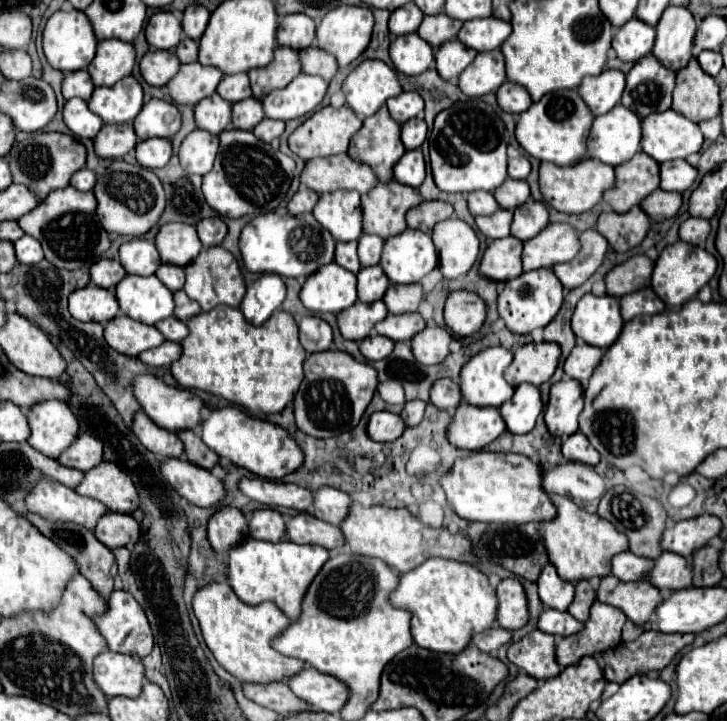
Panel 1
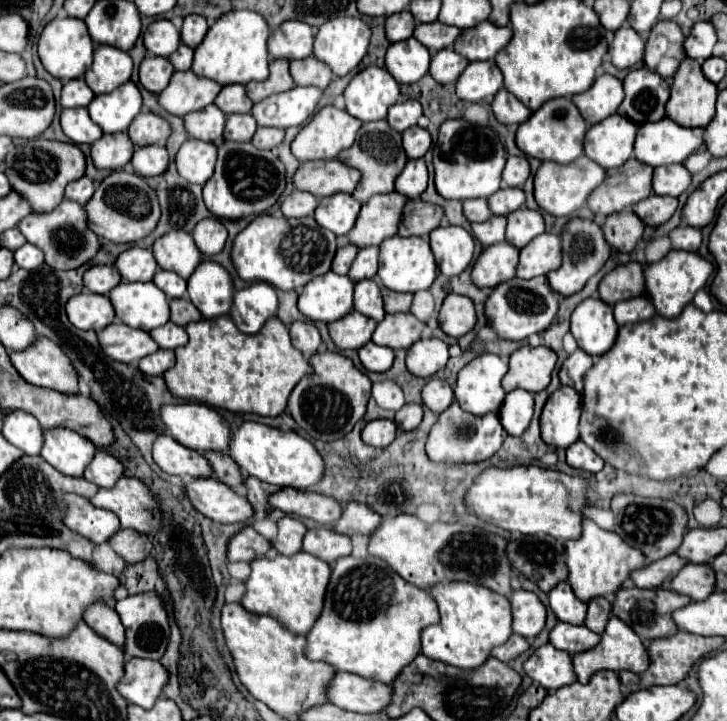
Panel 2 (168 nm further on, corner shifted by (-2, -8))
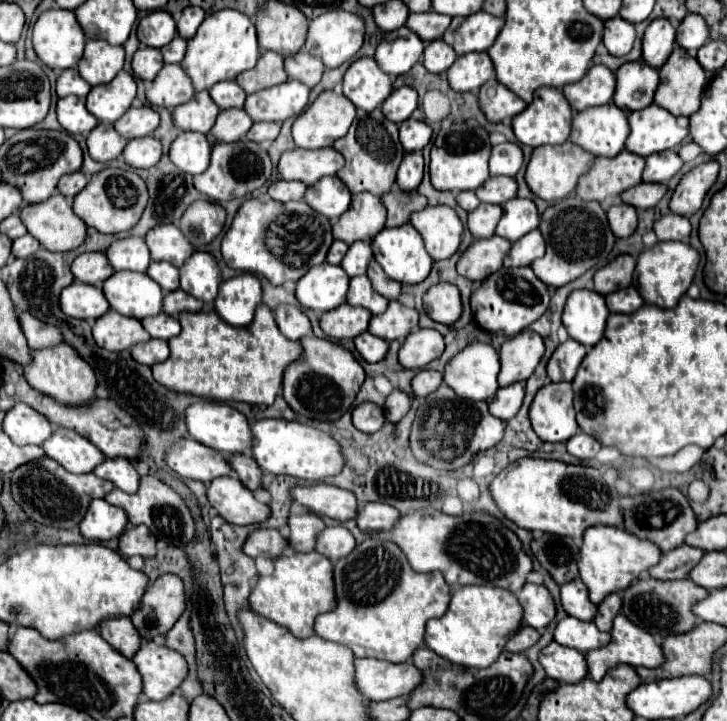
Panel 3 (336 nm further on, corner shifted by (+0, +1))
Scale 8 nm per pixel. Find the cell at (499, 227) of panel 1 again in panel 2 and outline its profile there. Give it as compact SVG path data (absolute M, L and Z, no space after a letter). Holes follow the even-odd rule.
M492 215L492 219L488 219L484 223L472 223L472 233L484 247L502 243L504 233L506 233L506 217Z

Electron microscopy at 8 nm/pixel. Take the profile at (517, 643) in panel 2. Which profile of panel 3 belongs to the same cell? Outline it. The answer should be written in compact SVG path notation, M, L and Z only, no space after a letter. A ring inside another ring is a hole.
M522 626L506 644L508 652L524 652L540 640L540 632L532 626Z

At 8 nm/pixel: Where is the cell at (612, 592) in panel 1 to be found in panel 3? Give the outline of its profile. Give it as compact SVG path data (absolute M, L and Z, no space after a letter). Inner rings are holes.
M652 578L646 582L636 582L624 592L622 614L636 626L650 632L656 638L656 642L662 642L666 636L680 634L680 632L686 634L696 626L696 616L692 614L692 606L696 602L704 600L706 596L708 596L708 592L688 578L686 580L670 580L670 582Z

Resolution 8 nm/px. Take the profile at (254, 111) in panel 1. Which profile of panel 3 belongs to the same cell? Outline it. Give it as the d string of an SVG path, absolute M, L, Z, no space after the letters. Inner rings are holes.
M220 110L216 124L212 130L206 134L210 144L220 144L220 142L236 142L240 140L252 126L252 118L244 110Z

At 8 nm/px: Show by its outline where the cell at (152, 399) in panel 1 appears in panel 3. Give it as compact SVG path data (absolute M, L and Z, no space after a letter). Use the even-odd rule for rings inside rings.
M200 400L200 402L186 408L186 422L188 422L190 438L194 438L196 442L200 442L204 446L210 446L218 452L242 454L242 452L252 448L252 430L250 430L248 418L228 404Z

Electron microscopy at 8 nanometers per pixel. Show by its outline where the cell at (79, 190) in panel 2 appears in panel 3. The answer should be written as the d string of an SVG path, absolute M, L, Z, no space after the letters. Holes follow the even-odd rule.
M72 172L72 174L66 174L60 178L58 182L58 190L66 196L66 198L74 198L84 186L88 184L86 176L82 172Z

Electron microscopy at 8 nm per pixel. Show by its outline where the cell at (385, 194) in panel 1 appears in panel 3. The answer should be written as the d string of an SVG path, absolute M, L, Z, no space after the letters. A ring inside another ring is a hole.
M354 194L350 208L332 226L332 236L348 246L358 240L372 242L372 238L384 228L384 222L386 210L380 198L374 194Z

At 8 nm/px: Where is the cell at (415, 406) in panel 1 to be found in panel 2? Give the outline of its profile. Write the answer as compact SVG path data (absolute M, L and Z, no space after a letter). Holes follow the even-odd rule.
M408 403L408 405L404 405L404 407L396 413L394 423L398 425L398 429L400 429L400 431L412 431L412 429L416 429L416 427L420 425L422 415L424 415L422 405Z

